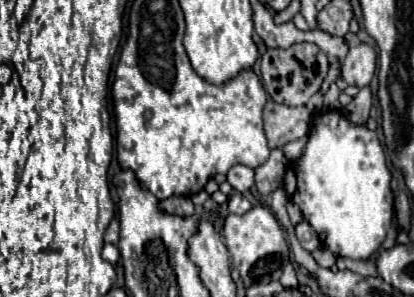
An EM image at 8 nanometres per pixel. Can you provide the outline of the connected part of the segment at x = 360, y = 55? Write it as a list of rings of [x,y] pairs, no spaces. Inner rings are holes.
[[[359,42],[357,46],[349,48],[347,58],[343,60],[341,72],[343,72],[343,80],[349,86],[367,86],[375,74],[377,68],[377,52],[371,44],[363,44]]]

